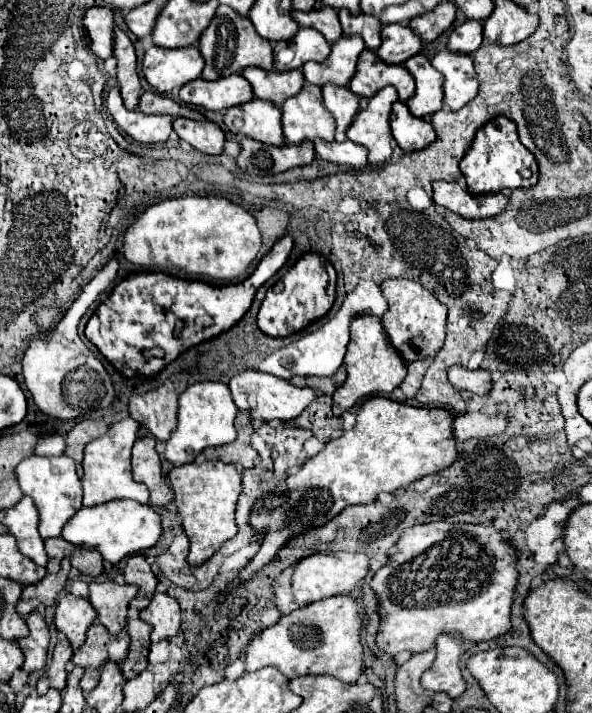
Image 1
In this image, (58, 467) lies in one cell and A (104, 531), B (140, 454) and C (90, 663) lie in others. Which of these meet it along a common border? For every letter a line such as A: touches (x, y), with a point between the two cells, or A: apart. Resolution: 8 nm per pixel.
A: touches (67, 521)
B: apart
C: apart

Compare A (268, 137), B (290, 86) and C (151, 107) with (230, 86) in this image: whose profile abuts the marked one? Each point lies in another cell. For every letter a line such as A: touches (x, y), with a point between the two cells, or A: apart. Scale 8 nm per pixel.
A: touches (238, 104)
B: touches (248, 83)
C: touches (192, 106)

